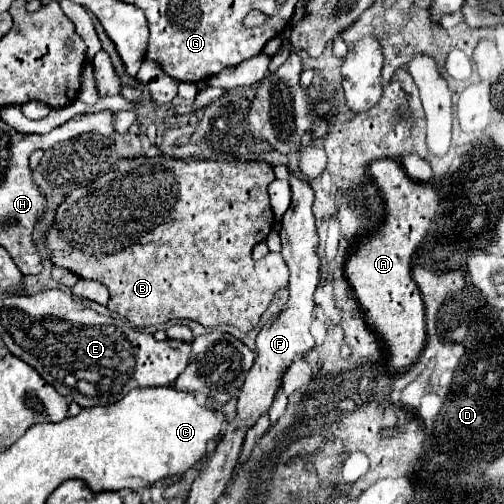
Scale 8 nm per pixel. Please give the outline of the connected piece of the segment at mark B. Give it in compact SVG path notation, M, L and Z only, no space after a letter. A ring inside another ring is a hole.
M165 156L121 158L111 172L87 186L79 186L59 206L53 230L47 234L49 258L55 266L63 266L79 278L105 284L109 288L107 308L139 328L189 318L207 328L229 324L247 334L289 282L289 270L281 256L273 268L251 258L255 244L263 242L275 224L267 194L273 180L273 166L267 162L219 164Z

